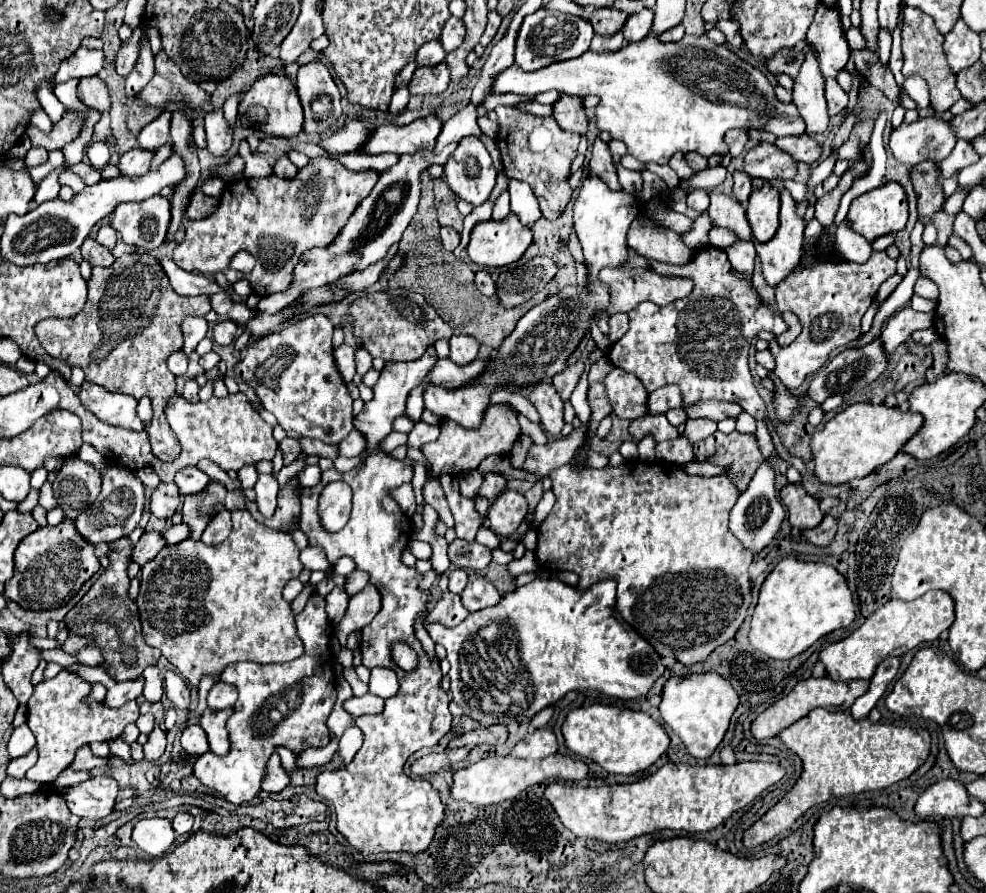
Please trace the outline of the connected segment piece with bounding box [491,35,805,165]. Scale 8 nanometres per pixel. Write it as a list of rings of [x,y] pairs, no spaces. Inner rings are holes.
[[[649,35],[639,43],[625,43],[613,53],[585,51],[581,57],[557,61],[555,65],[547,65],[545,69],[537,69],[533,73],[525,73],[521,67],[511,65],[495,77],[491,93],[539,95],[555,89],[569,95],[597,95],[601,97],[597,107],[597,127],[601,131],[609,131],[613,139],[623,141],[629,155],[635,159],[643,163],[667,165],[675,151],[697,151],[703,157],[725,153],[725,133],[735,127],[763,129],[775,133],[777,137],[805,133],[805,121],[797,117],[797,113],[795,117],[781,117],[781,103],[773,93],[765,95],[765,81],[759,81],[759,77],[763,77],[763,73],[757,71],[757,85],[741,85],[743,59],[725,45],[713,43],[707,35],[685,35],[675,43],[661,43],[657,37]]]

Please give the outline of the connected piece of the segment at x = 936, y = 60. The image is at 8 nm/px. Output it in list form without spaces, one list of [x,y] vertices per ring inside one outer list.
[[[905,7],[905,21],[903,21],[903,75],[909,77],[913,73],[921,75],[929,83],[931,91],[931,105],[937,111],[947,111],[957,99],[961,99],[959,89],[955,87],[955,75],[949,71],[945,53],[943,53],[943,35],[937,31],[935,21],[925,15],[917,7]]]

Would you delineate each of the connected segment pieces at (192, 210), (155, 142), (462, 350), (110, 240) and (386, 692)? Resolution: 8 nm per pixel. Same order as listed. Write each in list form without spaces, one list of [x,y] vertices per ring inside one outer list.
[[[199,187],[195,189],[193,197],[189,197],[189,205],[185,209],[187,219],[201,219],[205,215],[211,215],[215,211],[215,205],[219,203],[217,197],[207,197]]]
[[[163,111],[157,119],[153,119],[149,125],[145,125],[137,137],[139,145],[143,149],[159,149],[169,135],[169,123],[171,123],[171,111]]]
[[[453,335],[451,341],[449,341],[449,345],[451,345],[451,353],[449,353],[451,361],[471,363],[473,359],[477,359],[479,343],[471,335]]]
[[[103,225],[103,227],[99,229],[99,233],[97,233],[97,243],[99,243],[99,245],[105,245],[109,251],[113,251],[113,247],[115,247],[115,243],[117,243],[117,233],[115,233],[115,229],[113,229],[111,225]]]
[[[385,667],[373,668],[370,670],[368,687],[369,692],[383,699],[392,697],[399,689],[396,673],[392,669]]]

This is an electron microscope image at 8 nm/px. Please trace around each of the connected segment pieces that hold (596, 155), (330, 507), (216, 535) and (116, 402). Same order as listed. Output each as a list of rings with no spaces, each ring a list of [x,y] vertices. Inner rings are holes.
[[[597,139],[595,145],[593,145],[591,173],[595,177],[599,177],[601,181],[605,181],[609,189],[613,189],[613,191],[619,191],[621,189],[621,183],[617,179],[617,169],[615,169],[615,163],[613,163],[613,157],[611,157],[611,151],[609,151],[609,145],[603,143],[601,139]]]
[[[343,481],[327,485],[327,489],[321,491],[319,497],[319,519],[325,531],[339,531],[345,521],[349,521],[349,511],[351,511],[351,489]]]
[[[223,509],[209,521],[207,529],[201,535],[201,541],[207,545],[219,545],[229,537],[229,533],[231,533],[231,513]]]
[[[83,383],[79,391],[81,403],[101,421],[121,427],[143,427],[137,417],[137,399],[121,393],[109,393],[95,383]]]

